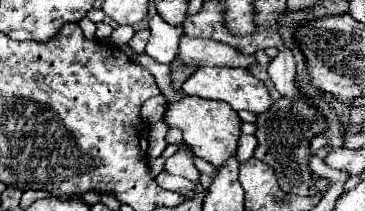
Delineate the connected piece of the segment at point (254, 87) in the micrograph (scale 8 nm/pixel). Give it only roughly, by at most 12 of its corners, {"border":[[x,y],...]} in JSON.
{"border":[[201,66],[181,86],[263,114],[267,88],[245,68]]}

